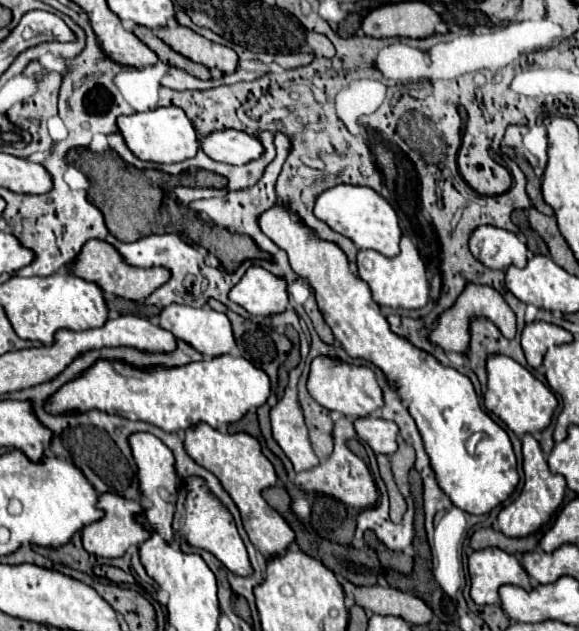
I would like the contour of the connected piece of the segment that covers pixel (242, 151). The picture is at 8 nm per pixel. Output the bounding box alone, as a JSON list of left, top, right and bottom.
[199,129,263,165]

